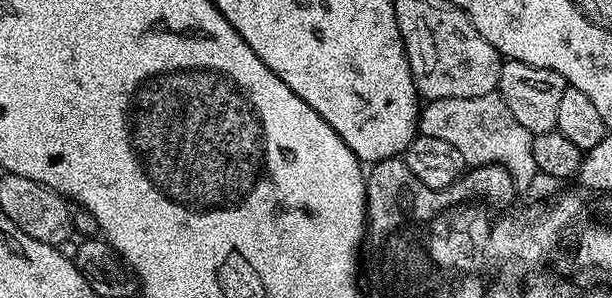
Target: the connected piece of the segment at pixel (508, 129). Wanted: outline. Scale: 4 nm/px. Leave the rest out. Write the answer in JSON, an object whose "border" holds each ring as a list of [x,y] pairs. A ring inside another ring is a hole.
{"border":[[[496,90],[488,94],[480,94],[476,98],[440,98],[439,100],[426,100],[421,105],[418,114],[418,131],[428,138],[440,138],[444,142],[449,142],[464,154],[467,165],[475,164],[499,164],[512,174],[515,189],[522,190],[533,182],[534,176],[539,175],[536,166],[536,158],[532,155],[532,142],[535,133],[524,130],[520,122],[516,122],[516,117],[512,115],[512,110],[508,110],[508,102]]]}

